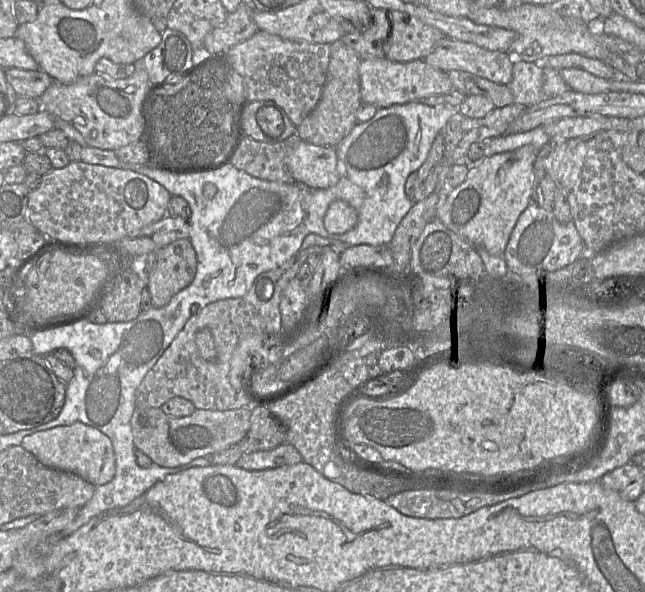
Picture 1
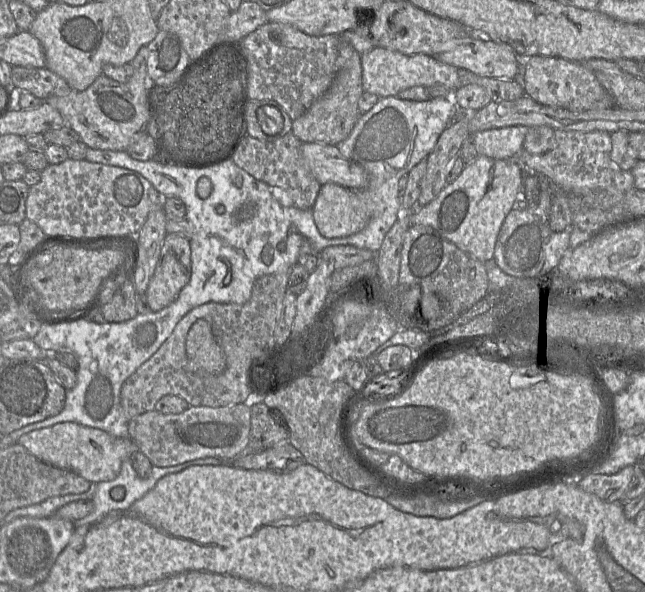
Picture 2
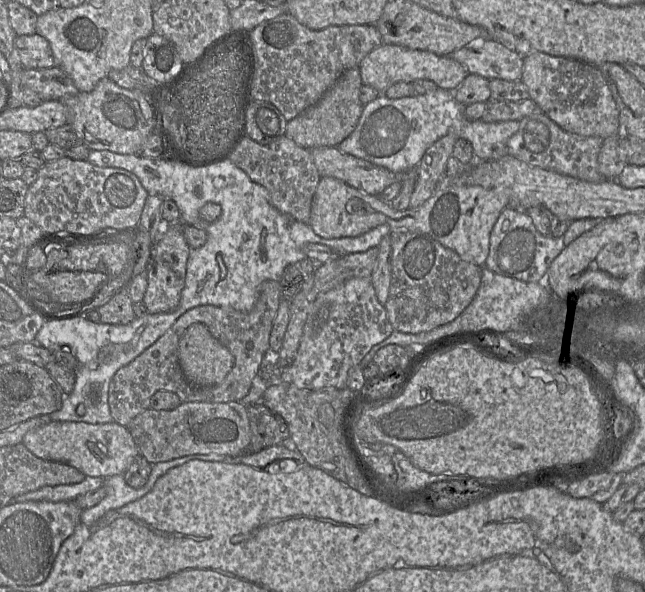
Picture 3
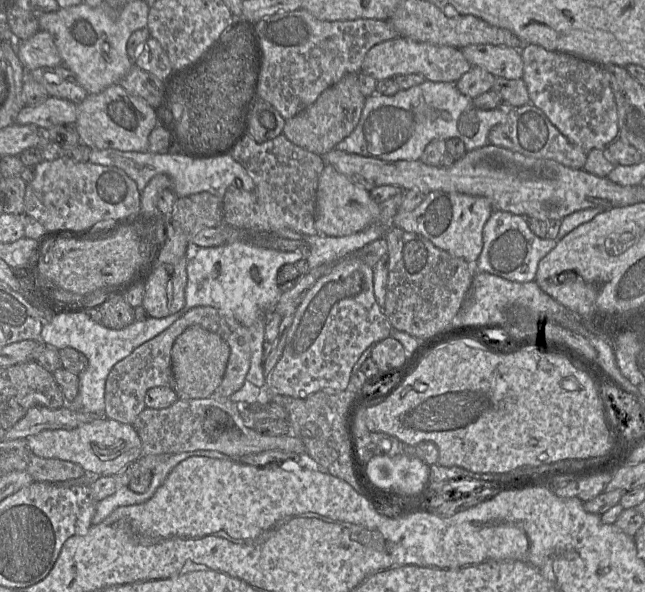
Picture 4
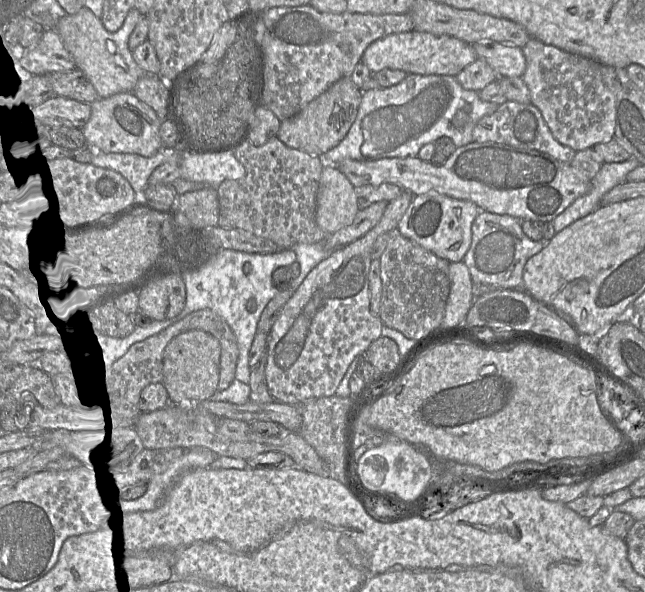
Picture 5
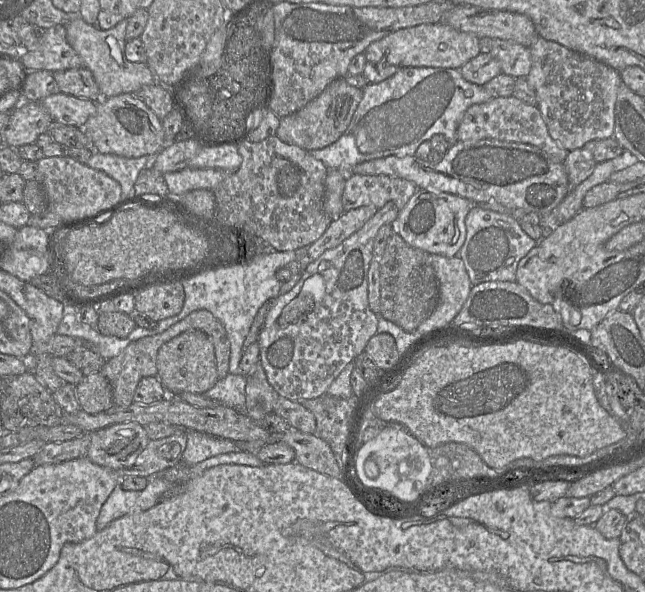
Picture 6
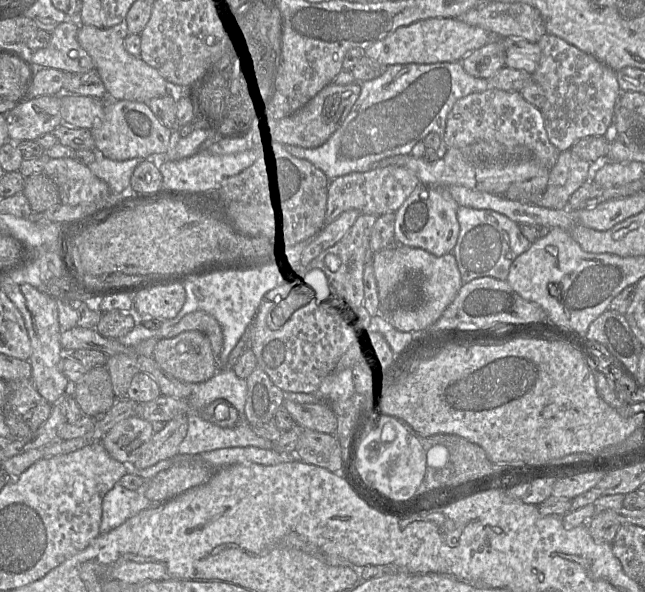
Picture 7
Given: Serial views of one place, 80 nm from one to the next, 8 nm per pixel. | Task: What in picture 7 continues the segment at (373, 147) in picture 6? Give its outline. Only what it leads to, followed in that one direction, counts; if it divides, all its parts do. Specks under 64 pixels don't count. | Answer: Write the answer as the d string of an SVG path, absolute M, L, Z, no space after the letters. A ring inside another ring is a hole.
M461 62L389 65L380 77L362 82L360 96L350 113L340 128L323 145L317 148L303 148L296 145L286 146L289 147L289 152L314 164L330 180L353 172L369 171L385 158L410 154L413 147L418 142L423 141L431 132L443 137L447 117L454 104L470 93L483 92L488 88L488 79L469 75L463 69Z

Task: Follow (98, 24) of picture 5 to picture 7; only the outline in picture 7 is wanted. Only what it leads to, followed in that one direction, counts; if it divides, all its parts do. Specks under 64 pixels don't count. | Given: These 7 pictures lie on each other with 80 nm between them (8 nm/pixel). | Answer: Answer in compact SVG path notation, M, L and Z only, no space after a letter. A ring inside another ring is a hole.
M125 19L110 28L79 25L78 43L92 58L94 68L105 85L107 99L147 102L171 92L168 82L156 69L145 63L140 57L134 57L125 50L123 42L127 35Z

